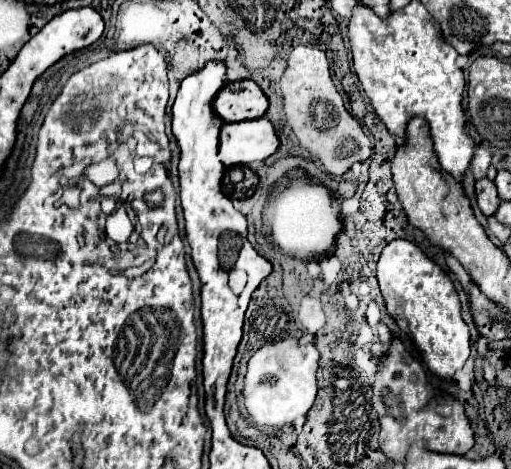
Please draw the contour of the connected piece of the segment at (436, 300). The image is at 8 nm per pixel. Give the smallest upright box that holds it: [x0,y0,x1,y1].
[378,240,470,380]

